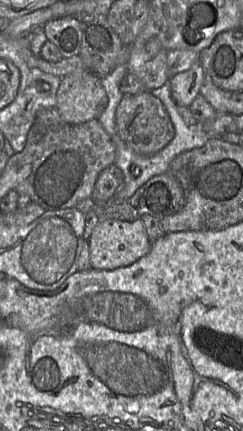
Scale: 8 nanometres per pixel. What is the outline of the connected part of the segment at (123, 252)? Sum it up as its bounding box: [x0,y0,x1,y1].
[88,219,150,270]

